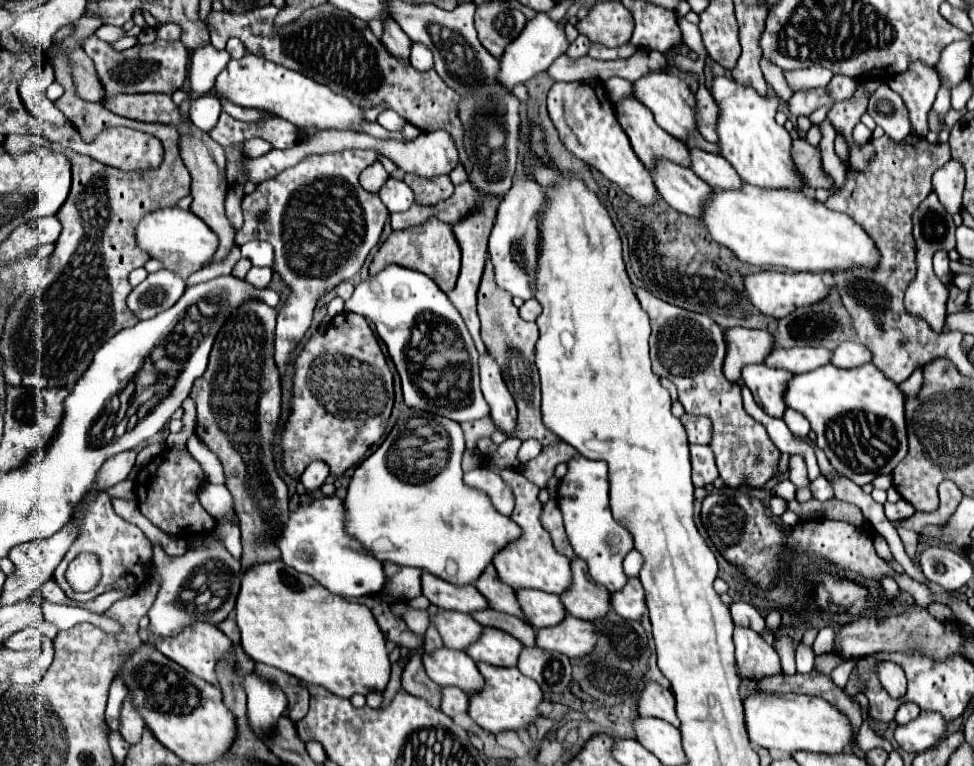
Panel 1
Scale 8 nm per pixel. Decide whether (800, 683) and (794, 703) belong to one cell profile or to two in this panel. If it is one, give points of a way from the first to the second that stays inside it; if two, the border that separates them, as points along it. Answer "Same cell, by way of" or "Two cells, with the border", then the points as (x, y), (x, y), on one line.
Two cells, with the border (756, 685), (767, 692), (795, 693), (823, 698), (823, 700), (835, 706), (840, 713), (847, 716), (851, 723), (852, 737), (854, 738)

